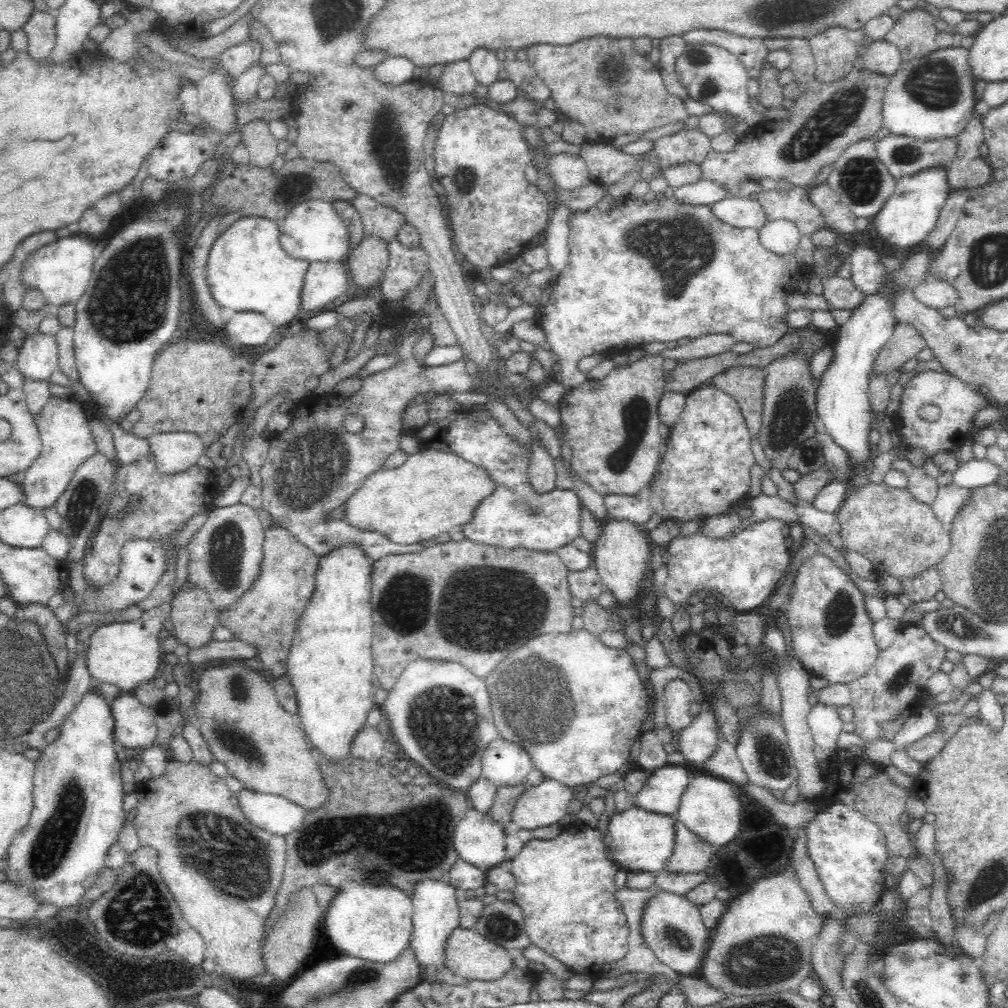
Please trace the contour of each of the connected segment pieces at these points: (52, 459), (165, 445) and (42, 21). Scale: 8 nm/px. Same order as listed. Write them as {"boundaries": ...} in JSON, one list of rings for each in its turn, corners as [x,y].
{"boundaries":[[[[52,396],[42,409],[42,414],[34,415],[42,439],[42,452],[40,458],[36,458],[36,462],[23,474],[23,492],[26,493],[27,505],[30,508],[42,511],[42,508],[54,505],[58,496],[66,490],[78,466],[86,458],[97,454],[89,422],[89,418],[94,417],[93,408],[90,402],[87,407],[85,405],[74,397],[62,400]]],[[[166,432],[154,434],[148,440],[162,474],[180,473],[197,465],[207,448],[195,433]]],[[[34,11],[22,26],[22,32],[26,33],[27,48],[25,52],[31,61],[44,62],[51,54],[56,43],[56,21],[54,11]]]]}

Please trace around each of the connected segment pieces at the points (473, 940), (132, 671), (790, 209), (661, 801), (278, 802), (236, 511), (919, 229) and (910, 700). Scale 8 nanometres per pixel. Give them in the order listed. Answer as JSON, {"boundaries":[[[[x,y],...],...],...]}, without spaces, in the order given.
{"boundaries":[[[[458,927],[454,929],[450,940],[446,942],[445,966],[447,971],[451,971],[458,976],[471,980],[490,982],[504,976],[510,969],[514,968],[514,956],[516,953],[508,950],[490,940],[482,934],[477,934],[475,930]]],[[[170,602],[144,611],[140,619],[124,623],[100,625],[90,635],[86,644],[86,667],[93,681],[115,685],[119,691],[130,690],[154,678],[163,653],[158,632],[169,617]]],[[[808,186],[790,190],[772,190],[754,195],[760,208],[766,213],[766,221],[784,219],[798,227],[800,236],[811,236],[825,226],[825,218],[807,196]]],[[[686,764],[660,766],[649,772],[645,785],[631,805],[658,814],[674,815],[689,782]]],[[[242,789],[237,797],[242,813],[250,823],[280,836],[299,830],[308,811],[284,797],[250,789]]],[[[239,502],[232,506],[214,508],[206,519],[187,544],[187,582],[207,590],[215,611],[220,614],[250,588],[262,560],[266,529],[262,526],[258,511]]],[[[936,164],[936,166],[930,166],[914,174],[895,179],[895,192],[884,203],[878,214],[874,215],[876,232],[888,244],[900,250],[913,249],[920,242],[924,242],[930,231],[934,230],[950,192],[947,168],[948,166]]],[[[919,624],[902,625],[894,642],[887,649],[879,651],[868,674],[847,684],[851,692],[849,705],[854,711],[855,733],[865,742],[876,738],[893,740],[904,722],[923,707],[922,702],[928,694],[926,682],[941,670],[945,651],[942,645],[932,641]]]]}

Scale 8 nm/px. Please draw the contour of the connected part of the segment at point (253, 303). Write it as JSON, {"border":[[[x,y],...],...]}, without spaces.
{"border":[[[246,216],[219,233],[207,260],[208,286],[214,300],[226,312],[263,314],[278,330],[292,318],[300,318],[300,290],[310,264],[282,252],[278,222]]]}

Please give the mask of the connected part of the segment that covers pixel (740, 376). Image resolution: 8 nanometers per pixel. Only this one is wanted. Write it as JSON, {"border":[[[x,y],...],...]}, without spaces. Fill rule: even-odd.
{"border":[[[730,366],[712,376],[710,384],[736,400],[752,439],[756,439],[763,426],[765,369],[759,366]]]}

